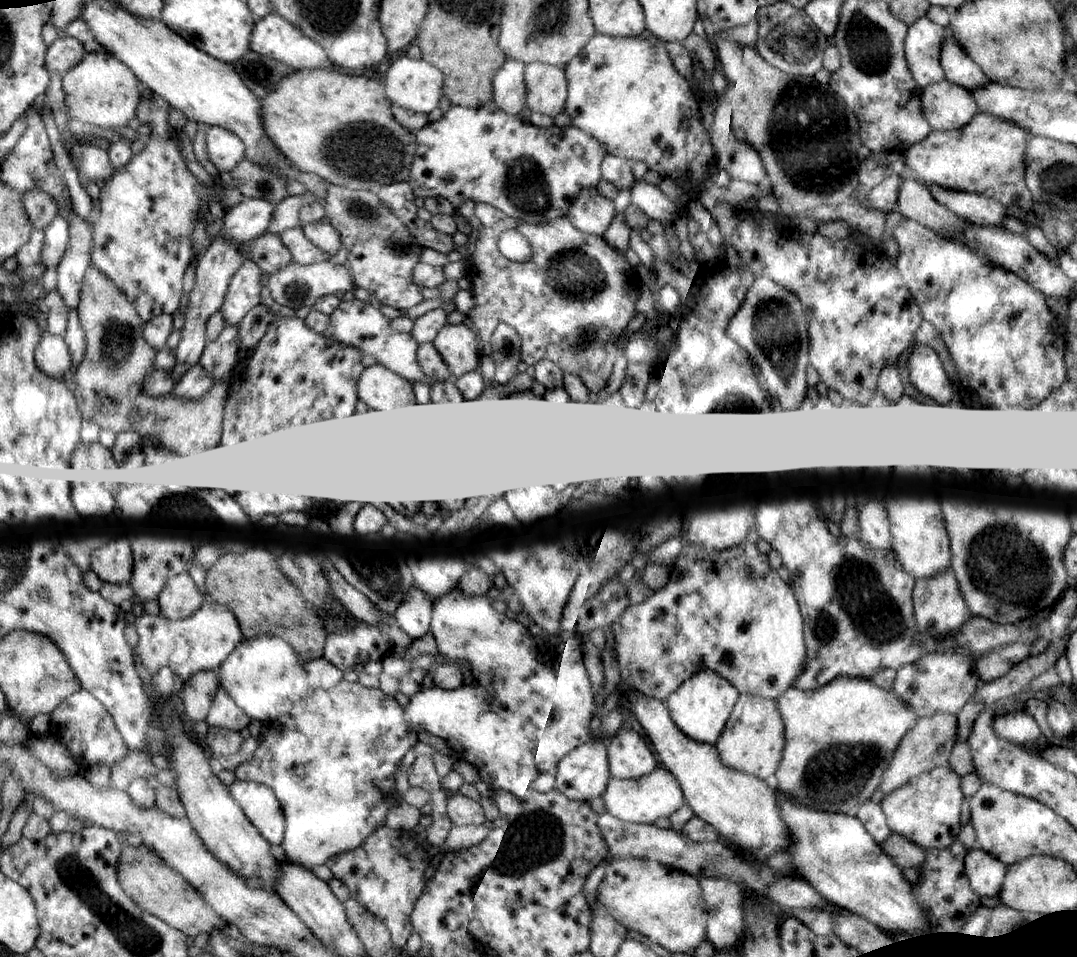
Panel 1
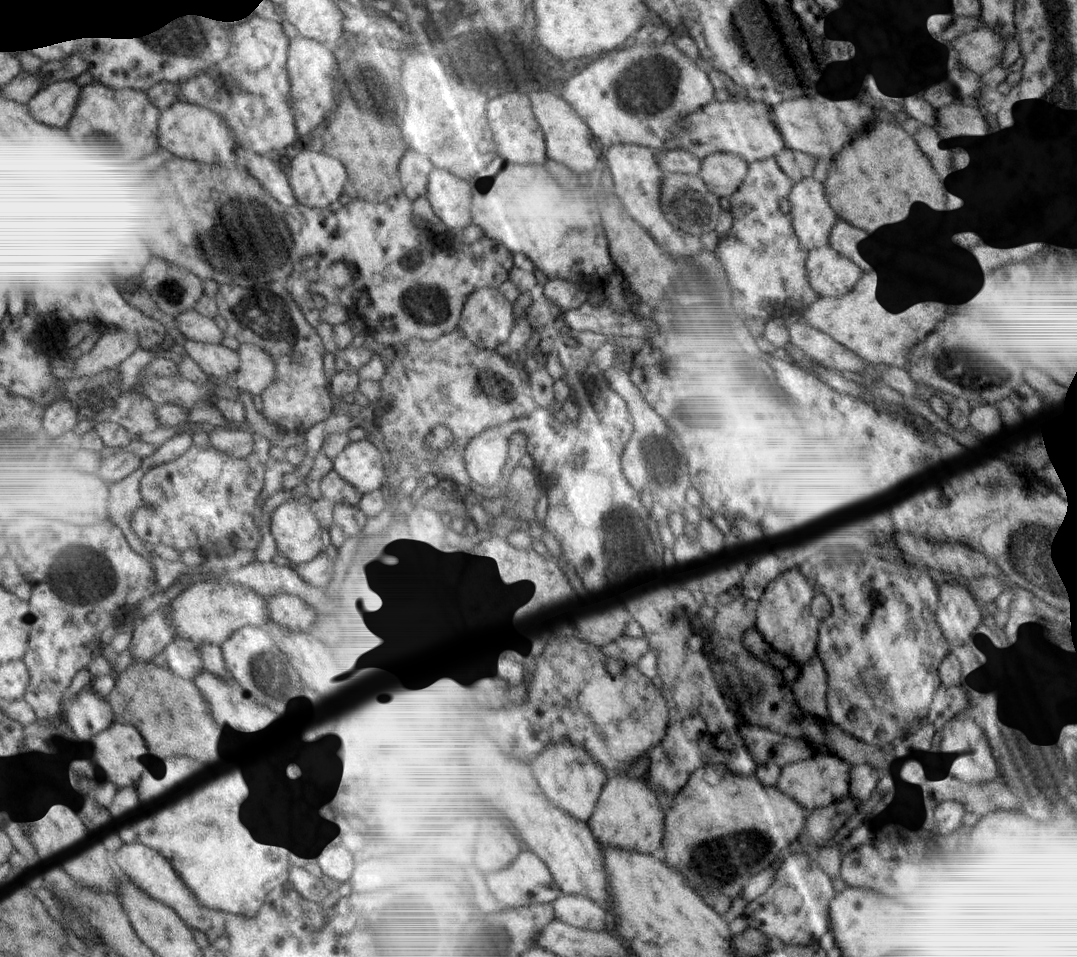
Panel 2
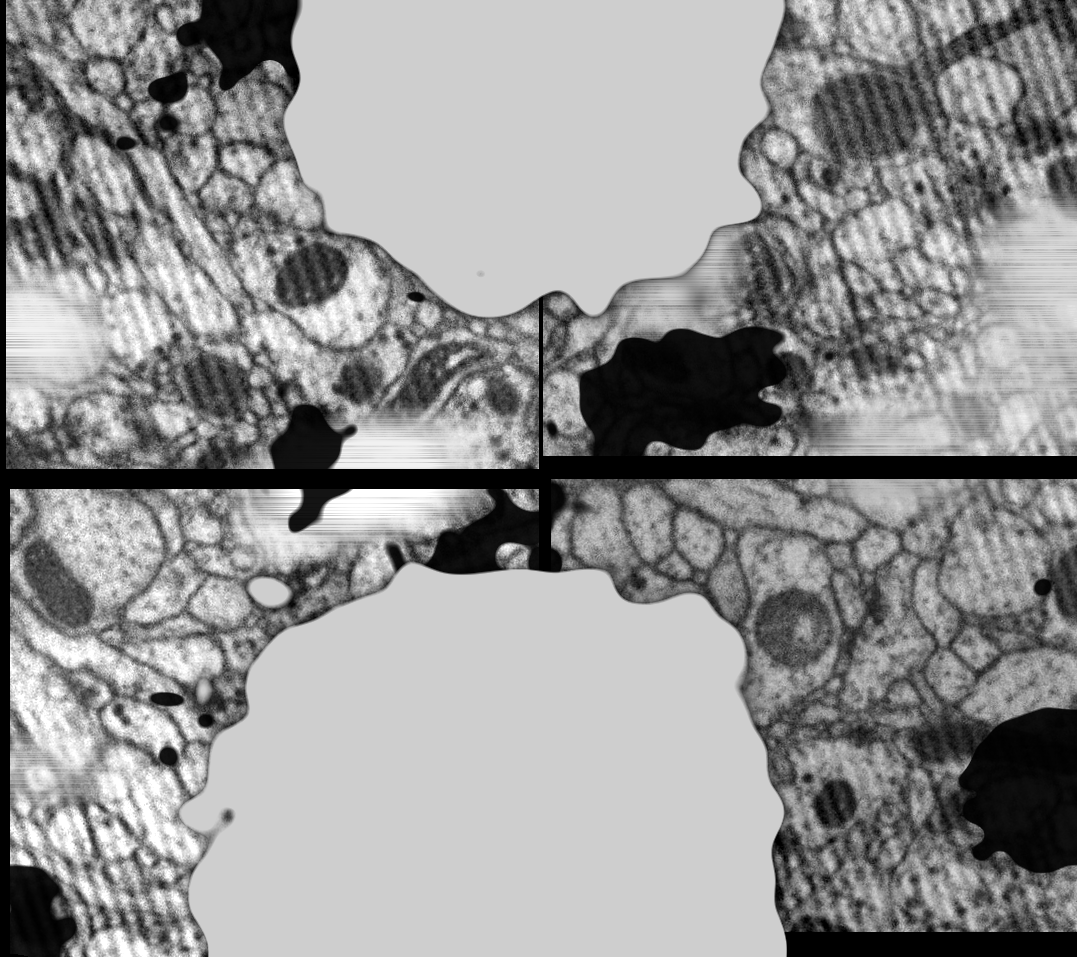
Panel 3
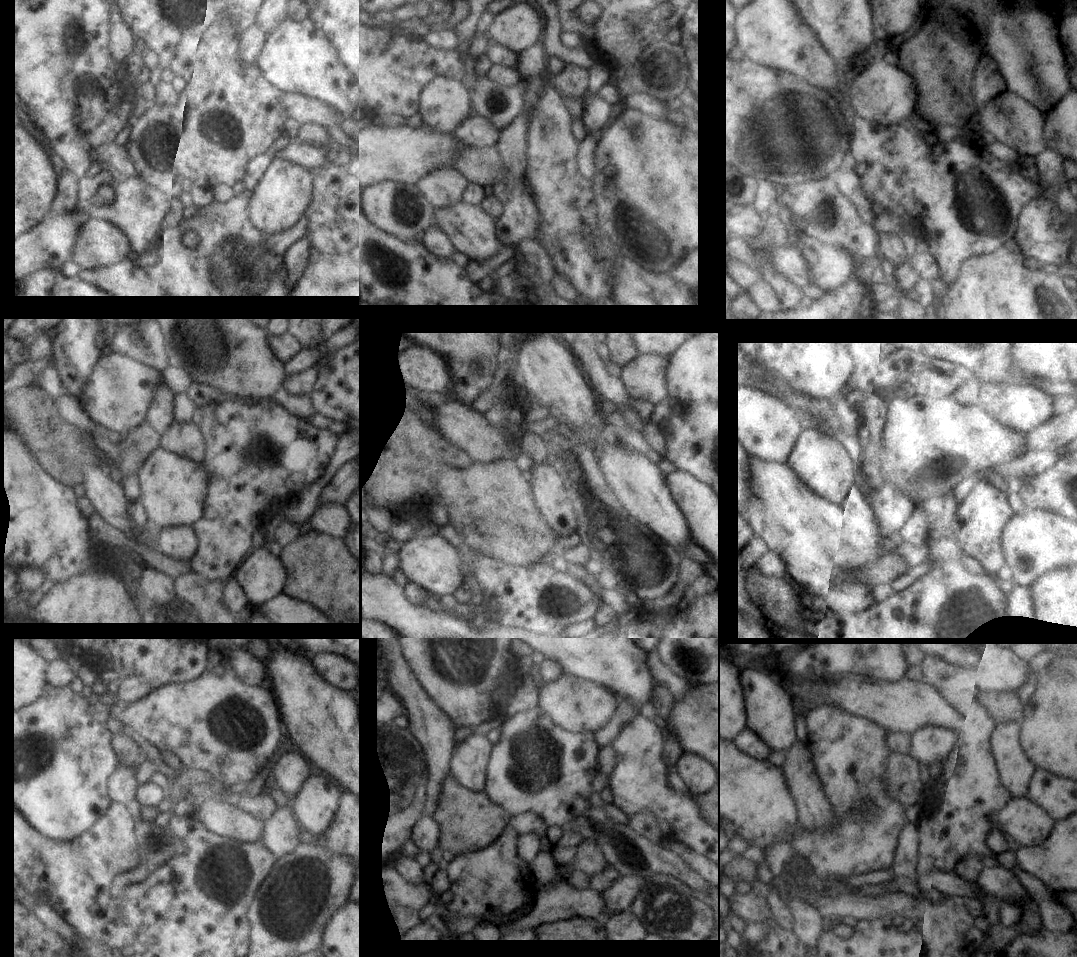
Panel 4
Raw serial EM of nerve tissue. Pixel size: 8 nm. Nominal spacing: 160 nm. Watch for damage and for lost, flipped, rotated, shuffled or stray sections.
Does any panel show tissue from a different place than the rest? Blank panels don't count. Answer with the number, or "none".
none

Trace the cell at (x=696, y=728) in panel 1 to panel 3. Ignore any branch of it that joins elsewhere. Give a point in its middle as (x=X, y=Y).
(x=126, y=720)

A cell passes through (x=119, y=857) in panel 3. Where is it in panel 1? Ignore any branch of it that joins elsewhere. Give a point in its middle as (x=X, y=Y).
(x=658, y=795)

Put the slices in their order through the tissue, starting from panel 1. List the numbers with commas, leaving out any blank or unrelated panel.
1, 2, 4, 3

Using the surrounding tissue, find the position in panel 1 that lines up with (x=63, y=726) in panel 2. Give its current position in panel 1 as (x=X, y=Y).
(x=165, y=607)

